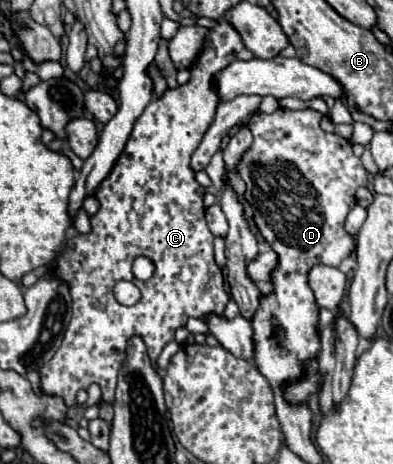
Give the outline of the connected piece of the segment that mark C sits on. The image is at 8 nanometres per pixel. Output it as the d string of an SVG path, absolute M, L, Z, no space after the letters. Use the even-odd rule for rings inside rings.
M227 20L215 24L213 30L207 32L203 50L199 52L195 64L189 68L191 78L187 84L177 86L173 90L163 92L163 96L153 98L145 112L137 118L133 132L125 144L123 154L119 156L111 174L101 182L95 198L99 200L99 212L91 218L89 234L75 234L65 242L63 252L57 258L57 276L63 278L73 296L73 318L65 332L63 344L55 352L55 356L41 366L41 386L45 394L61 396L67 406L75 406L75 394L81 388L89 388L89 384L99 384L105 402L113 402L117 372L125 360L127 340L133 334L143 336L149 356L155 364L161 348L173 340L175 330L185 326L187 318L203 318L209 312L223 314L229 296L225 292L225 280L221 268L213 258L213 234L205 222L205 206L203 196L205 188L197 184L195 172L189 166L189 158L203 140L207 128L215 118L215 108L219 104L219 96L215 92L215 84L211 84L211 76L221 72L231 64L231 60L249 60L253 54L245 48L239 32ZM135 256L147 256L155 264L155 274L147 282L135 280L131 274L131 262ZM119 280L129 280L139 286L141 300L135 306L121 306L113 298L113 286Z

